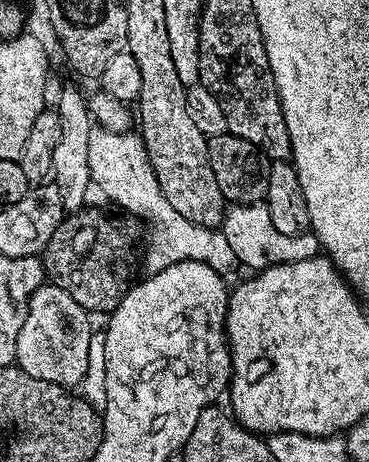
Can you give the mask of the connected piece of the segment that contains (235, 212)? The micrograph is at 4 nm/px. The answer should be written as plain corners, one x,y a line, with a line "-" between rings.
264,202
258,204
234,204
224,213
222,231
226,234
226,242
230,242
237,261
252,270
268,268
272,264
289,264
311,260
321,251
315,234
291,236
282,234
270,222
270,213

